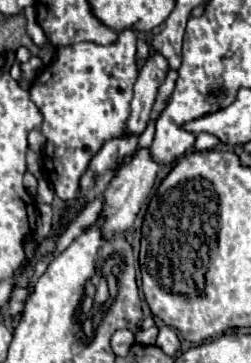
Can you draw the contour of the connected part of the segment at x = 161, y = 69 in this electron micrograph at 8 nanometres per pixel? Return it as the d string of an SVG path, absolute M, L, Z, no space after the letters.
M152 52L152 56L144 62L144 66L140 68L138 80L134 84L134 98L132 98L132 114L128 118L128 132L134 134L142 134L148 118L150 118L150 110L152 104L156 100L156 92L158 86L164 82L168 72L168 60L160 54L160 52Z

